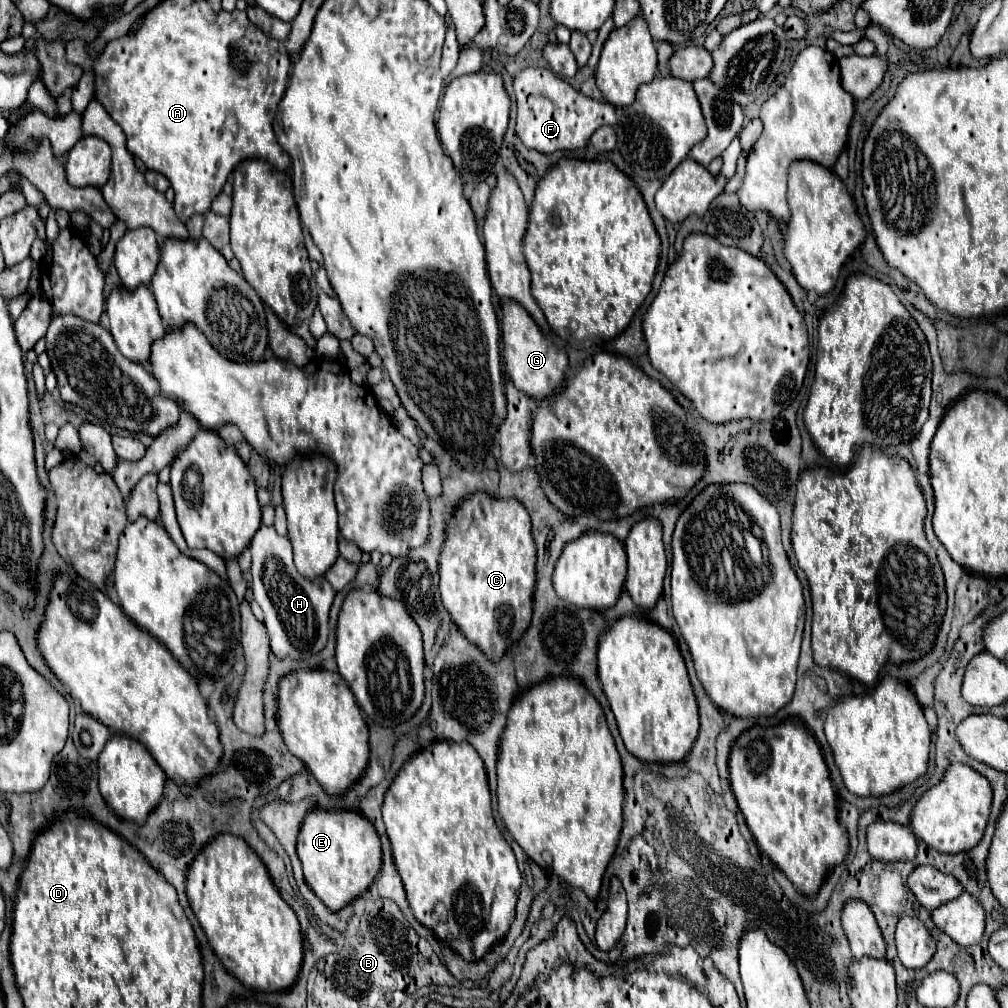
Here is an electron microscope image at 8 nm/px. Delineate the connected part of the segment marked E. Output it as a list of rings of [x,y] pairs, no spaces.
[[[313,810],[303,822],[297,846],[305,882],[329,910],[339,910],[359,898],[381,870],[381,842],[375,826],[351,810]]]

